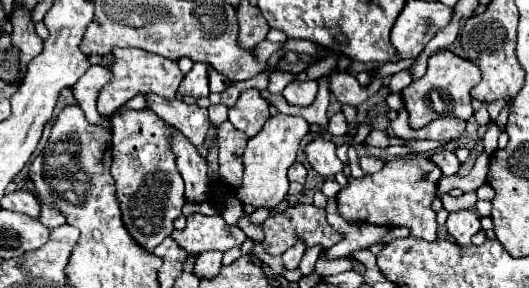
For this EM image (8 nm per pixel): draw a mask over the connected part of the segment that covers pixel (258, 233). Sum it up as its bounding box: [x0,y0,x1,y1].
[238,215,264,241]

